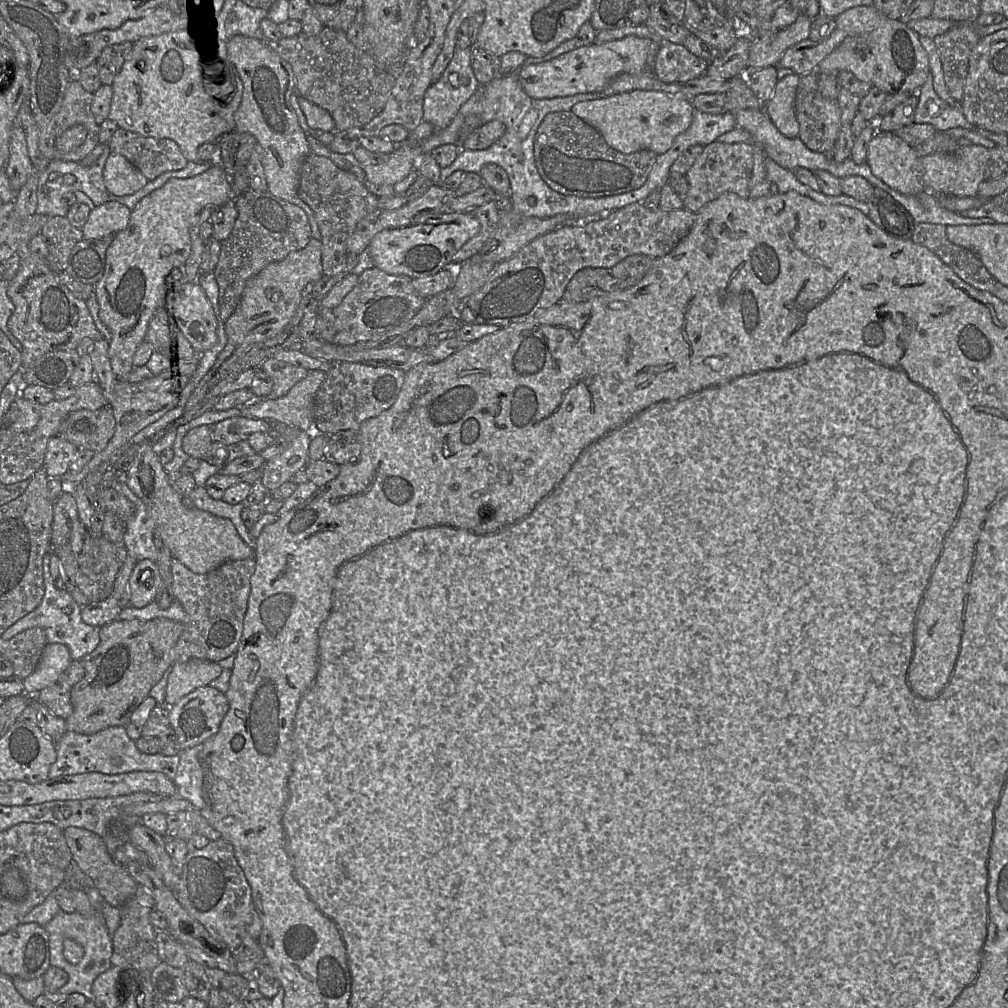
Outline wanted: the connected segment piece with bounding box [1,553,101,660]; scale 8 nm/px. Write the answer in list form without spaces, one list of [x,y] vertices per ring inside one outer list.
[[[50,553],[43,557],[43,582],[44,596],[41,603],[32,612],[18,620],[1,635],[4,640],[9,640],[15,635],[34,627],[44,630],[48,643],[61,643],[68,647],[72,660],[81,660],[90,654],[100,642],[99,632],[101,627],[86,624],[81,617],[82,607],[72,598],[66,589],[57,589],[54,585],[49,570]]]

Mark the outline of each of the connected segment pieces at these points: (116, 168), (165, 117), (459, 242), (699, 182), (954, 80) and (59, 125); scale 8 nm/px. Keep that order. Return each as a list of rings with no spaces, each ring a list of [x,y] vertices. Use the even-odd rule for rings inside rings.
[[[110,153],[103,170],[106,189],[116,196],[134,194],[149,181],[124,156]]]
[[[198,26],[195,28],[190,28],[186,31],[169,32],[158,36],[142,38],[135,42],[131,53],[125,59],[121,70],[115,76],[111,86],[113,89],[113,98],[108,118],[114,121],[118,128],[129,132],[138,133],[144,137],[173,140],[179,146],[186,160],[197,163],[204,162],[201,161],[197,155],[199,146],[205,143],[216,142],[221,135],[234,131],[235,111],[238,107],[238,102],[243,92],[243,79],[238,68],[226,51],[226,37],[220,33],[216,33],[211,27]]]
[[[463,212],[426,213],[410,223],[377,233],[368,245],[375,267],[388,274],[422,278],[440,270],[454,269],[453,256],[480,231],[476,217]]]
[[[714,141],[704,146],[702,153],[685,174],[689,182],[689,191],[683,200],[683,208],[696,214],[704,205],[725,193],[747,198],[754,165],[753,152],[752,142],[729,144]]]
[[[976,22],[956,23],[952,29],[934,38],[946,87],[958,103],[964,98],[970,54],[981,39],[975,24]]]
[[[74,76],[66,89],[59,112],[54,117],[55,136],[74,125],[82,125],[87,130],[84,143],[77,149],[62,153],[55,148],[55,158],[61,161],[82,161],[99,143],[100,125],[91,111],[93,94],[87,92]]]

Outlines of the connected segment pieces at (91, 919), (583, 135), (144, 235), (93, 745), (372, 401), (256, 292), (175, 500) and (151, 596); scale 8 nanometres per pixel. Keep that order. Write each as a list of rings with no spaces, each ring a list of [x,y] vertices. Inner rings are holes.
[[[73,860],[68,869],[68,878],[87,892],[94,908],[93,914],[81,915],[77,912],[60,911],[43,927],[49,934],[50,965],[63,969],[69,976],[67,983],[58,992],[67,996],[72,993],[80,993],[90,1001],[93,1000],[92,985],[95,979],[112,967],[113,939],[101,913],[101,904],[106,901],[95,887],[93,880]],[[66,939],[78,942],[84,949],[83,959],[78,964],[71,964],[64,958],[63,943]]]
[[[569,111],[547,114],[537,129],[534,139],[534,158],[543,181],[555,192],[579,198],[603,198],[639,189],[647,181],[657,155],[649,150],[623,154],[611,148],[601,134],[585,121]]]
[[[219,164],[190,178],[171,178],[142,198],[132,209],[128,225],[117,232],[106,251],[105,271],[94,285],[99,318],[109,328],[108,357],[116,377],[127,375],[133,356],[144,342],[154,312],[165,307],[165,279],[176,267],[185,264],[191,252],[189,234],[193,218],[204,207],[219,208],[235,201],[232,180]]]
[[[123,726],[109,727],[90,735],[67,731],[55,742],[55,748],[56,761],[48,773],[50,779],[89,772],[115,775],[133,771],[153,771],[161,772],[174,781],[180,761],[179,754],[165,756],[160,752],[156,754],[141,752]]]
[[[335,362],[326,374],[314,398],[314,430],[325,435],[331,435],[338,431],[359,431],[362,422],[380,415],[389,409],[396,401],[405,380],[405,374],[401,369],[390,367],[372,366],[356,362]]]
[[[311,237],[304,248],[290,252],[281,261],[268,264],[250,278],[245,284],[236,310],[225,322],[226,346],[190,395],[187,411],[203,400],[230,365],[242,356],[249,346],[278,335],[294,317],[304,293],[322,276],[322,242]]]
[[[150,442],[139,445],[141,448],[129,465],[126,484],[145,504],[154,522],[154,533],[168,547],[173,558],[196,574],[211,572],[228,561],[254,559],[254,550],[243,541],[231,520],[194,505],[184,505],[184,497],[173,488]]]
[[[144,559],[138,561],[128,582],[129,604],[143,608],[155,601],[161,585],[161,574],[155,562]]]

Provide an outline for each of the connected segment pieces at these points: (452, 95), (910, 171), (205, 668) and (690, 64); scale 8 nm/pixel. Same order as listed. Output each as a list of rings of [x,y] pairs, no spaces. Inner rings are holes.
[[[456,46],[453,58],[442,76],[425,92],[423,121],[431,123],[435,132],[445,129],[479,85],[471,67],[470,48],[462,49]],[[451,73],[458,73],[459,86],[451,85]]]
[[[877,131],[869,143],[867,164],[872,173],[891,188],[905,195],[918,195],[927,189],[921,177],[919,158],[915,147],[894,133]]]
[[[202,659],[173,663],[167,680],[165,702],[160,705],[173,706],[195,689],[208,686],[222,671],[217,662]]]
[[[661,40],[651,69],[660,81],[670,84],[698,78],[705,74],[708,65],[682,44]]]

